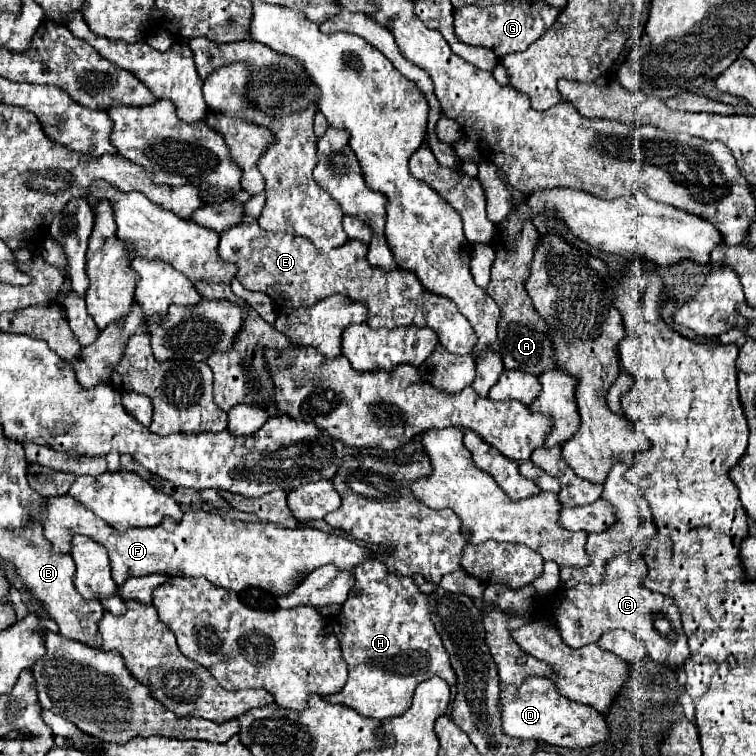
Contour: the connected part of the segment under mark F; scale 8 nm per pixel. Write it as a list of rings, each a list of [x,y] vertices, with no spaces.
[[[60,495],[60,497],[48,497],[46,513],[40,519],[44,525],[44,537],[52,543],[54,551],[58,551],[58,553],[68,553],[70,531],[86,535],[86,537],[94,539],[96,543],[100,543],[108,551],[112,579],[116,581],[116,585],[122,585],[130,577],[152,575],[152,573],[170,575],[170,577],[186,575],[186,577],[206,577],[210,583],[214,583],[214,587],[222,587],[222,589],[228,589],[234,593],[240,593],[248,587],[260,587],[260,589],[266,589],[280,597],[280,595],[292,593],[306,573],[310,573],[322,565],[334,563],[340,571],[350,571],[358,563],[376,559],[376,555],[372,551],[362,549],[354,541],[338,537],[338,535],[330,535],[330,533],[314,529],[314,527],[300,525],[296,529],[286,529],[286,527],[278,527],[274,523],[260,523],[260,521],[246,523],[246,521],[238,521],[238,519],[222,519],[220,515],[212,515],[202,509],[186,511],[179,522],[164,519],[158,527],[130,529],[130,531],[118,533],[110,525],[106,525],[102,519],[98,519],[92,511],[82,507],[82,503],[78,503],[76,499],[70,499],[70,495]]]

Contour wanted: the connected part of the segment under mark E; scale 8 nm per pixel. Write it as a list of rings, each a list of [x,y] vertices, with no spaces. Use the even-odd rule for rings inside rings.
[[[246,219],[236,227],[220,233],[218,253],[222,261],[238,267],[236,279],[250,291],[262,291],[272,297],[274,303],[286,307],[314,305],[334,293],[340,293],[352,301],[364,303],[368,309],[366,325],[372,329],[396,329],[404,325],[430,327],[436,331],[440,343],[458,355],[468,355],[476,343],[476,333],[470,321],[458,311],[458,307],[446,299],[424,291],[414,273],[404,269],[382,271],[370,267],[366,261],[366,245],[352,241],[336,247],[328,253],[320,253],[306,237],[290,233],[270,233],[260,229],[256,219]],[[434,301],[434,303],[432,303]]]

